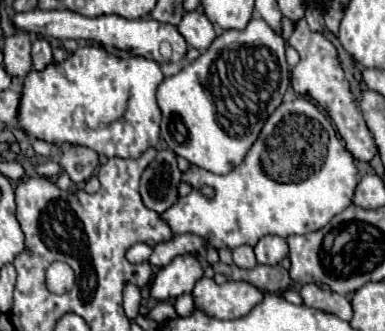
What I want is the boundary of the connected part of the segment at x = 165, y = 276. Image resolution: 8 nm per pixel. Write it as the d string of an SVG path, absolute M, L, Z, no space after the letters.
M194 255L176 257L168 267L162 267L154 275L150 283L150 297L158 301L172 301L182 293L192 293L194 283L202 279L202 275L202 265Z

